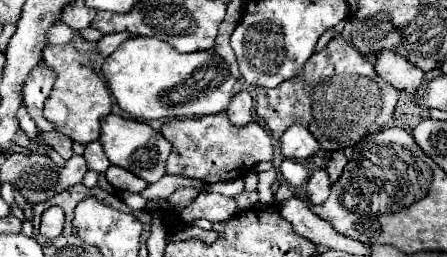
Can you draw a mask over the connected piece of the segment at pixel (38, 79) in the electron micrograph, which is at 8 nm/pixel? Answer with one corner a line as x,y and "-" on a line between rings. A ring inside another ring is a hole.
42,60
36,64
36,68
32,68
32,72
24,82
24,102
28,106
28,114
34,118
40,130
54,130
54,126
42,116
42,108
48,94
52,92
54,80
56,80
56,74
52,74
52,68
44,66
44,60

